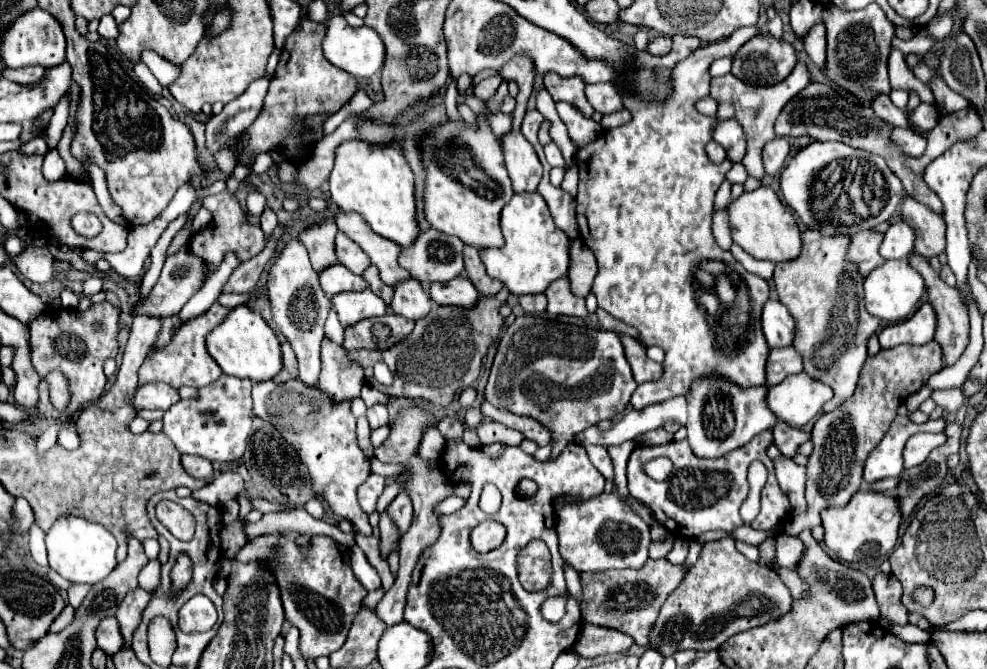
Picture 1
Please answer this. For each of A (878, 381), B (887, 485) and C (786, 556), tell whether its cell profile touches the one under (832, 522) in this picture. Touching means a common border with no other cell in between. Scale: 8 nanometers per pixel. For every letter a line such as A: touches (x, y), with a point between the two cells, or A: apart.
A: touches (837, 507)
B: touches (878, 490)
C: apart

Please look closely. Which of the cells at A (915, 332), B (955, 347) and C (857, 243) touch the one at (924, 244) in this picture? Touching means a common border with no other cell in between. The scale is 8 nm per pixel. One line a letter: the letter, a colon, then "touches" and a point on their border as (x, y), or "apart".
A: apart
B: touches (921, 255)
C: apart

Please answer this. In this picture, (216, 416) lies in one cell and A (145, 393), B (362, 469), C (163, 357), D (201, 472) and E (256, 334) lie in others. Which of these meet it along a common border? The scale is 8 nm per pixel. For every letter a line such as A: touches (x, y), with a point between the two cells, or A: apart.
A: touches (173, 404)
B: touches (251, 398)
C: touches (211, 383)
D: touches (200, 457)
E: touches (238, 376)

